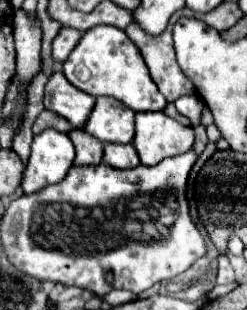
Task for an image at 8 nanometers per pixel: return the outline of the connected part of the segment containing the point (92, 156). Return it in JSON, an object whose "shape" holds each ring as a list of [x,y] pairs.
{"shape":[[[72,130],[68,136],[76,148],[76,160],[74,160],[76,166],[96,166],[102,162],[104,156],[102,142],[96,142],[96,138],[92,138],[84,130]]]}

